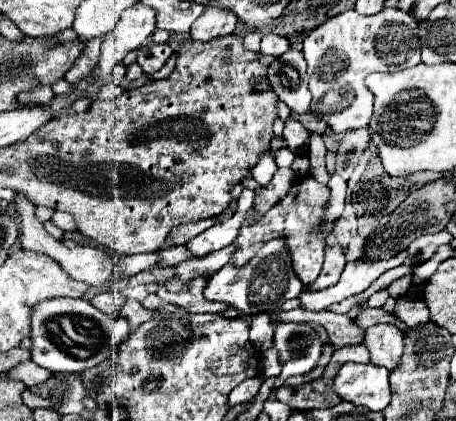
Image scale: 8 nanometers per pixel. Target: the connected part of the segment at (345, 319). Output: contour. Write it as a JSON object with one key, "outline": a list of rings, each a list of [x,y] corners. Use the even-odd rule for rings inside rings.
{"outline":[[[293,309],[293,311],[283,311],[279,313],[279,319],[283,321],[313,321],[319,323],[327,329],[331,343],[335,347],[345,347],[345,345],[357,345],[363,343],[365,331],[359,327],[349,315],[335,315],[331,311],[321,311],[321,313],[309,313],[303,309]]]}

